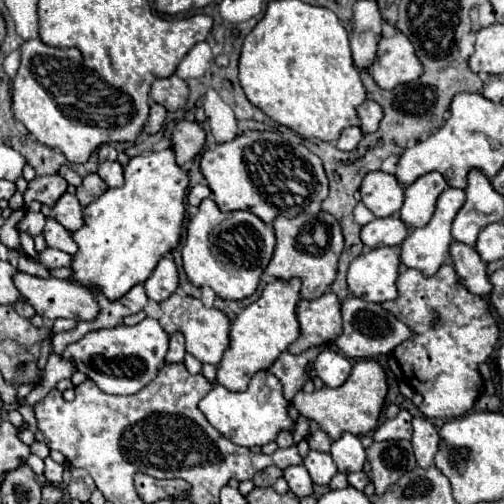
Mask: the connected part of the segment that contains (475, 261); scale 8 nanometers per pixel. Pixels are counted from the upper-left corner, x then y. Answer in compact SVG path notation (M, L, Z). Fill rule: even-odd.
M451 242L449 254L461 284L465 284L465 288L477 296L487 296L493 286L489 284L485 262L479 258L475 248L461 242Z

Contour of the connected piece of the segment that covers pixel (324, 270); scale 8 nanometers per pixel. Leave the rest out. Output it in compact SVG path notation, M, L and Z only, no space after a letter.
M319 212L317 216L299 214L295 218L277 216L273 220L273 232L275 232L277 244L275 244L273 258L265 268L265 274L283 278L283 280L299 278L301 280L299 296L305 300L315 300L323 296L335 280L337 260L343 250L343 234L341 234L339 222L327 212Z

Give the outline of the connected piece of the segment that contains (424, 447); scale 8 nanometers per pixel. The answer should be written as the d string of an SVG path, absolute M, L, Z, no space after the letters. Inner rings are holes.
M413 418L413 454L417 458L417 466L429 468L433 466L433 458L439 450L439 434L437 428L427 418Z

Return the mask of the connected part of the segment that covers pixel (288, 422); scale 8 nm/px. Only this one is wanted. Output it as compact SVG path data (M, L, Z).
M257 372L245 392L229 392L223 386L211 388L211 392L199 402L199 410L227 440L237 446L251 448L273 442L279 430L293 426L293 420L287 416L287 404L289 402L283 398L281 382L269 372Z

